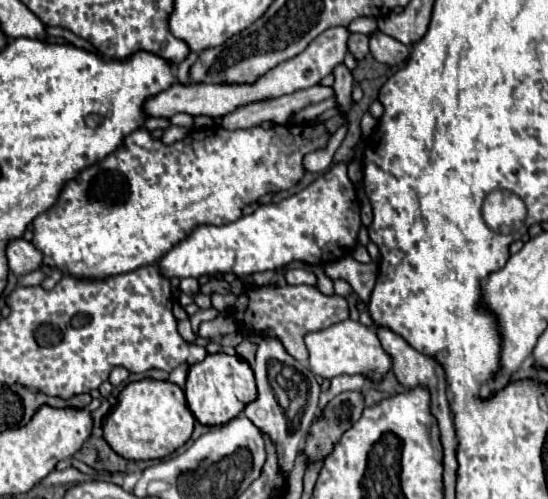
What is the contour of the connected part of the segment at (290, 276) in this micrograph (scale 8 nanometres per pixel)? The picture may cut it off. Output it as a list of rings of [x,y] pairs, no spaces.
[[[291,268],[285,272],[285,280],[289,284],[307,284],[307,286],[313,286],[317,282],[315,274],[309,272],[309,270],[301,270],[301,268]]]

